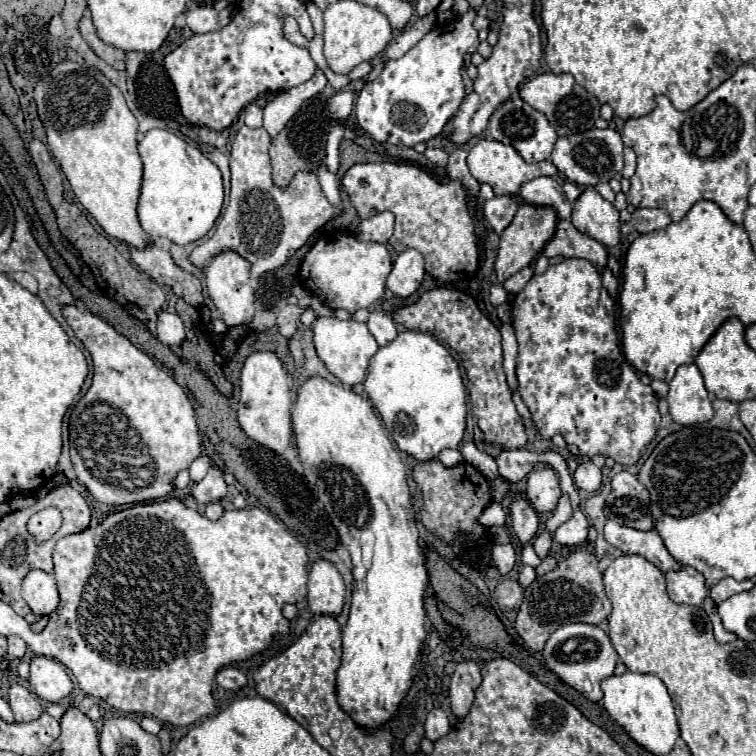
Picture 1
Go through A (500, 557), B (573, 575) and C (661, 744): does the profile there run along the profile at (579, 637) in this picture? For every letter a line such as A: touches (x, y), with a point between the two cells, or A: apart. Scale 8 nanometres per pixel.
A: apart
B: touches (566, 624)
C: touches (600, 686)

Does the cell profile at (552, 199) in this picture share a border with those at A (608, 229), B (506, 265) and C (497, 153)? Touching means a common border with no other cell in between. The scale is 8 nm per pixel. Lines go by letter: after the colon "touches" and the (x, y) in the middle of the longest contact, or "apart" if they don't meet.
A: touches (571, 211)
B: touches (543, 205)
C: touches (531, 180)

